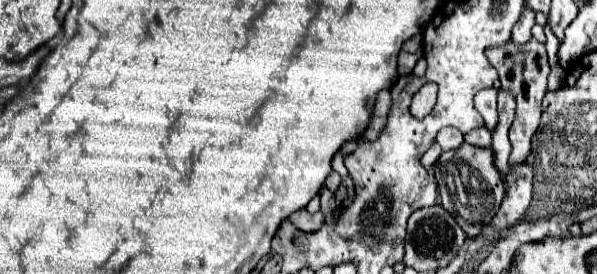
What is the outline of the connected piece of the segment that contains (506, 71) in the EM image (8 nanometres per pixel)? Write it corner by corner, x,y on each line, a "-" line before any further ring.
531,38
527,44
523,44
523,48
515,48
515,44
507,42
499,48
487,50
487,56
499,72
501,88
511,88
511,92
515,92
515,98
517,98
517,116
509,130
509,140
513,146
509,164
517,166
517,164
523,164
527,160
527,156
531,154
531,140
539,128
541,100
547,92
547,76
549,76
549,60
547,60
547,52
545,52
545,44

